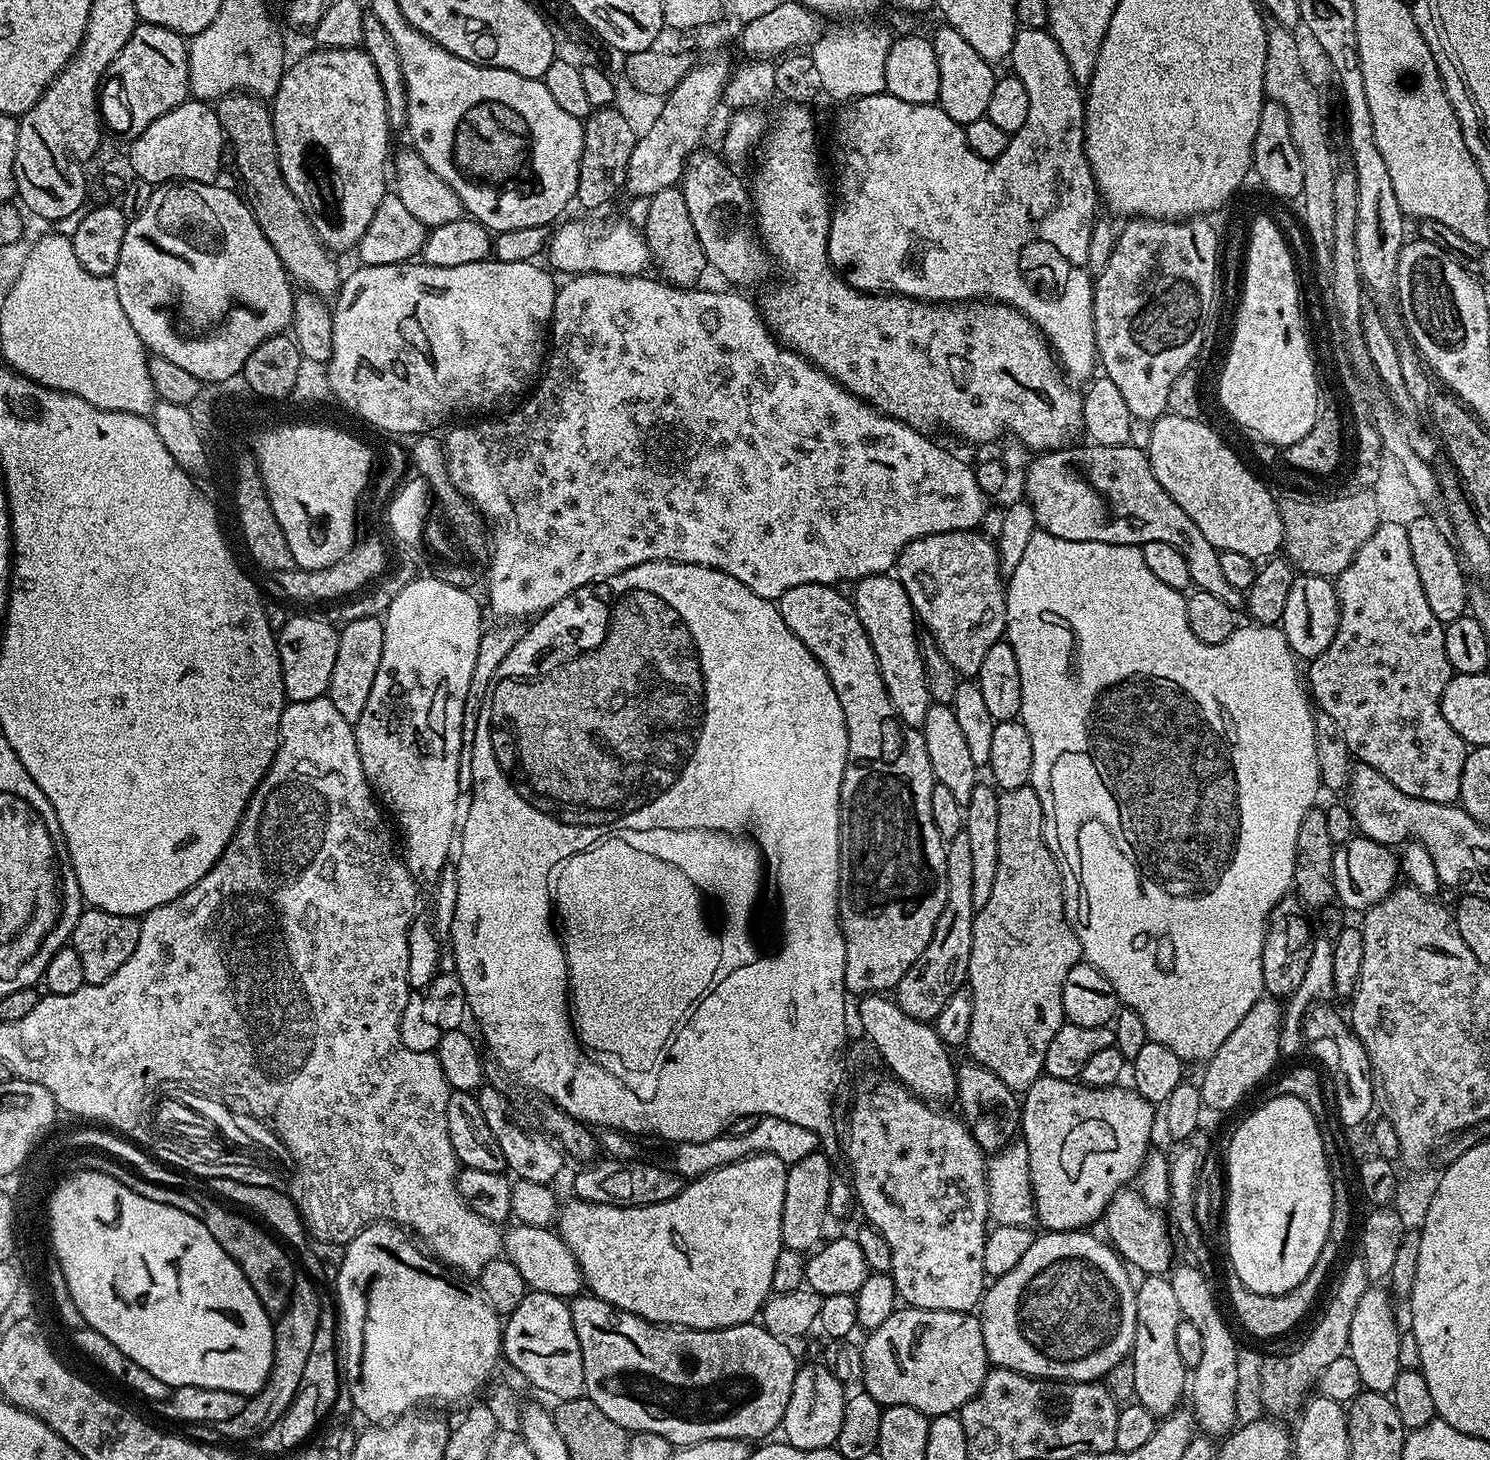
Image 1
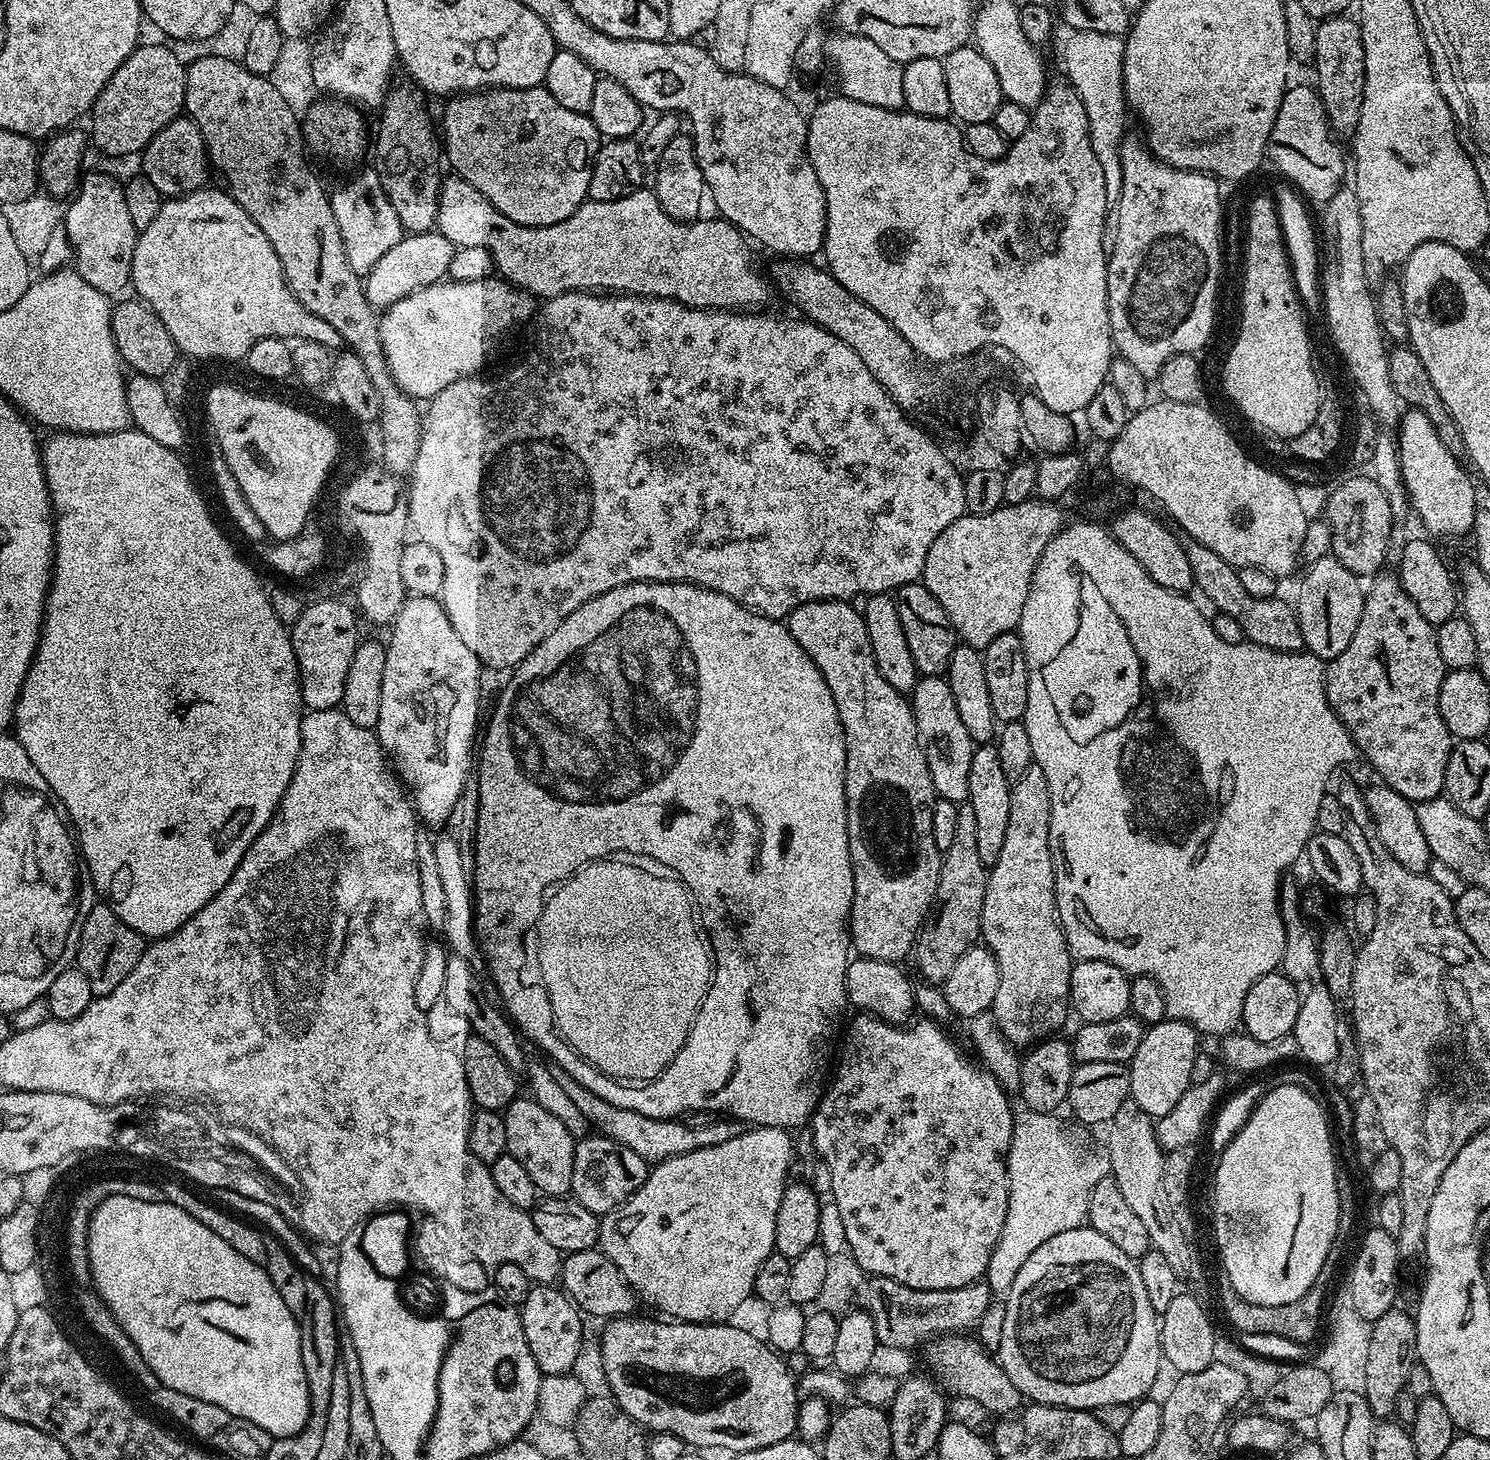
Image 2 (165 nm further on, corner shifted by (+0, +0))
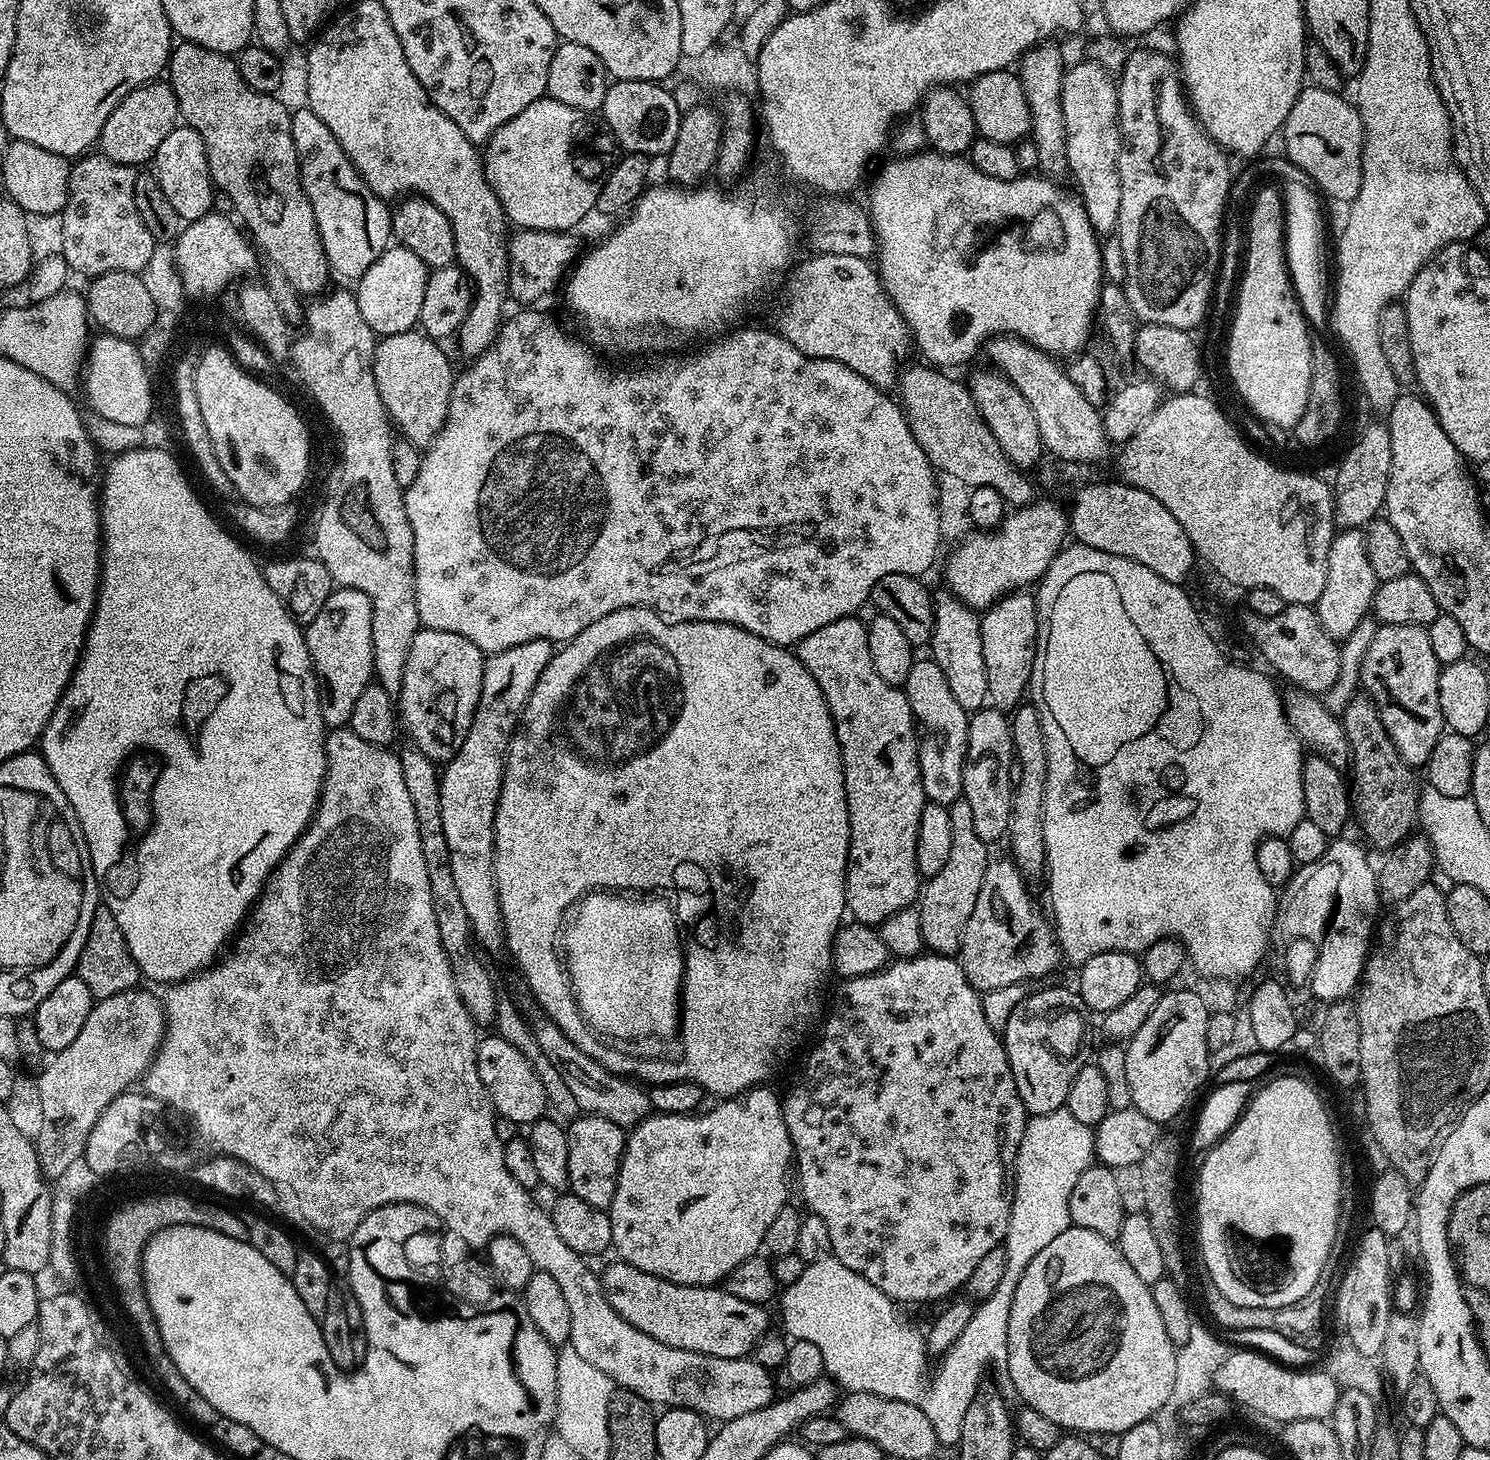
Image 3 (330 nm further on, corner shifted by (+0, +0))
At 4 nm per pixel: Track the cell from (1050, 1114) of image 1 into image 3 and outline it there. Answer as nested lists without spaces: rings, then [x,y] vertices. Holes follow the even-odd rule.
[[[1044,988],[1041,992],[1029,991],[1024,1000],[1015,1006],[1014,1014],[1010,1014],[1010,1022],[1006,1022],[1002,1039],[1010,1070],[1014,1074],[1014,1086],[1018,1086],[1018,1098],[1022,1098],[1024,1109],[1033,1116],[1050,1114],[1065,1107],[1070,1094],[1070,1082],[1074,1082],[1074,1074],[1078,1074],[1078,1070],[1082,1070],[1082,1066],[1089,1063],[1088,1020],[1083,1016],[1083,1008],[1084,1003],[1079,991]]]

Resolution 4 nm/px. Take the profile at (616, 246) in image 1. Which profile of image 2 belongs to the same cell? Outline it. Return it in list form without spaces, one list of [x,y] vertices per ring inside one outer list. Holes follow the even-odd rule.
[[[448,174],[448,176],[445,175],[443,177],[440,186],[435,231],[442,233],[446,238],[450,238],[450,242],[455,244],[457,248],[482,246],[482,250],[490,250],[495,271],[499,273],[503,279],[507,280],[509,284],[512,284],[516,288],[521,288],[533,298],[551,298],[553,296],[560,296],[564,292],[598,292],[601,294],[623,294],[625,296],[657,296],[663,300],[677,300],[677,302],[685,304],[688,308],[760,310],[765,307],[764,303],[768,300],[770,280],[765,273],[763,276],[763,274],[756,269],[756,260],[752,257],[751,250],[748,249],[748,247],[750,247],[749,241],[739,228],[736,228],[729,220],[723,218],[715,218],[716,220],[704,220],[705,218],[697,218],[690,221],[675,220],[674,218],[670,218],[670,214],[666,214],[666,210],[662,210],[662,206],[656,200],[655,191],[644,191],[645,190],[637,190],[631,192],[622,198],[618,198],[614,202],[588,200],[581,204],[578,210],[574,210],[574,214],[570,214],[570,218],[566,218],[562,222],[551,224],[550,226],[531,228],[530,226],[519,224],[510,218],[506,218],[506,214],[502,214],[482,195],[482,193],[478,190],[474,190],[474,186],[470,186],[470,182],[466,182],[462,177],[455,174]]]

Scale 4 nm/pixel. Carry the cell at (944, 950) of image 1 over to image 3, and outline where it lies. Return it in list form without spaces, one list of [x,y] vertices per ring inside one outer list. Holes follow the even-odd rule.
[[[961,798],[947,805],[947,809],[950,814],[950,854],[942,870],[927,877],[918,897],[924,946],[929,953],[937,956],[956,956],[959,953],[966,922],[970,922],[970,914],[974,914],[978,890],[982,890],[982,882],[990,863],[989,845],[984,844],[974,831],[970,802]]]

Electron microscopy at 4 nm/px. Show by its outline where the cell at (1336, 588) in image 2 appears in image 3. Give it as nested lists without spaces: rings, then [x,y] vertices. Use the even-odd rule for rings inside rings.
[[[1345,528],[1337,531],[1330,542],[1330,554],[1326,566],[1326,586],[1322,586],[1322,598],[1314,606],[1321,626],[1337,642],[1347,641],[1360,623],[1372,611],[1372,599],[1376,593],[1378,581],[1374,566],[1366,554],[1364,532],[1358,528]]]

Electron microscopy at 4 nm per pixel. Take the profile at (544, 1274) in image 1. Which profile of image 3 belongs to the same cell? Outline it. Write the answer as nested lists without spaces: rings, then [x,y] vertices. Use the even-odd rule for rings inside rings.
[[[616,1258],[613,1261],[599,1273],[600,1285],[610,1306],[614,1306],[630,1326],[666,1346],[694,1350],[714,1358],[739,1358],[751,1353],[751,1348],[768,1328],[769,1309],[765,1305],[742,1302],[742,1298],[734,1298],[734,1294],[720,1286],[675,1284],[646,1274],[646,1270],[638,1270],[638,1266],[630,1266],[625,1260]]]

